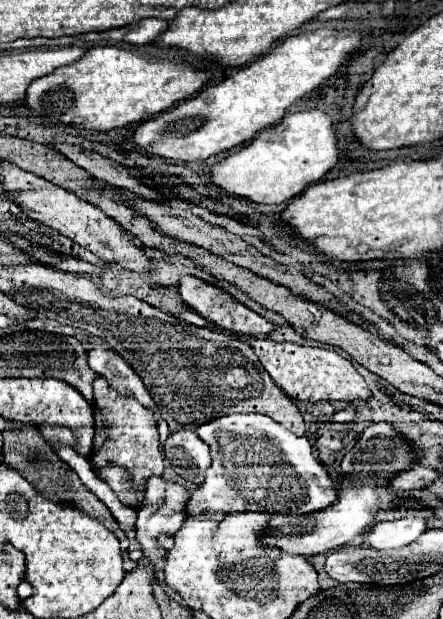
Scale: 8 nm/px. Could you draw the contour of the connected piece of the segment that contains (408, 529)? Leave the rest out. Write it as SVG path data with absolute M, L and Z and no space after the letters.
M398 519L398 521L382 521L374 523L370 531L362 537L372 549L400 549L412 541L416 541L426 531L426 523L422 519Z

